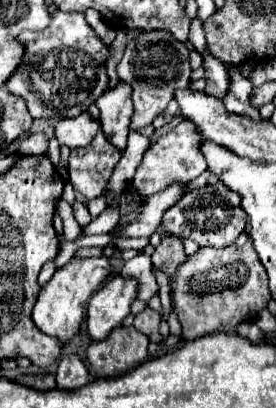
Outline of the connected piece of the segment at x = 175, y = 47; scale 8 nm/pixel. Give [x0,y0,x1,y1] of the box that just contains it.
[118,32,190,130]

